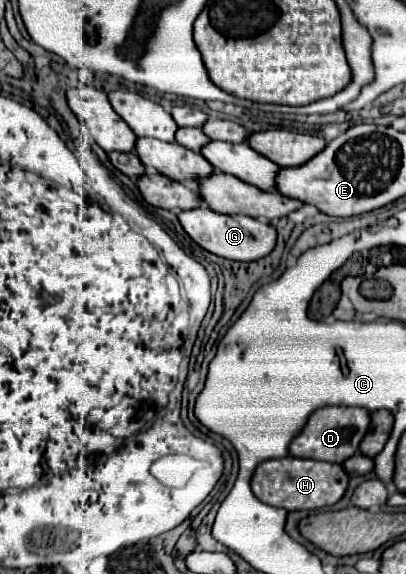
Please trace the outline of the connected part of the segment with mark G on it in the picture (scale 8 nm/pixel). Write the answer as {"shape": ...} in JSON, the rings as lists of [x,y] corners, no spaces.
{"shape":[[[200,206],[194,210],[178,212],[178,220],[182,228],[188,232],[188,236],[200,244],[204,250],[228,258],[228,260],[240,260],[240,262],[252,262],[268,256],[276,246],[276,230],[270,224],[264,224],[250,216],[228,216],[218,214],[210,210],[208,206]]]}

